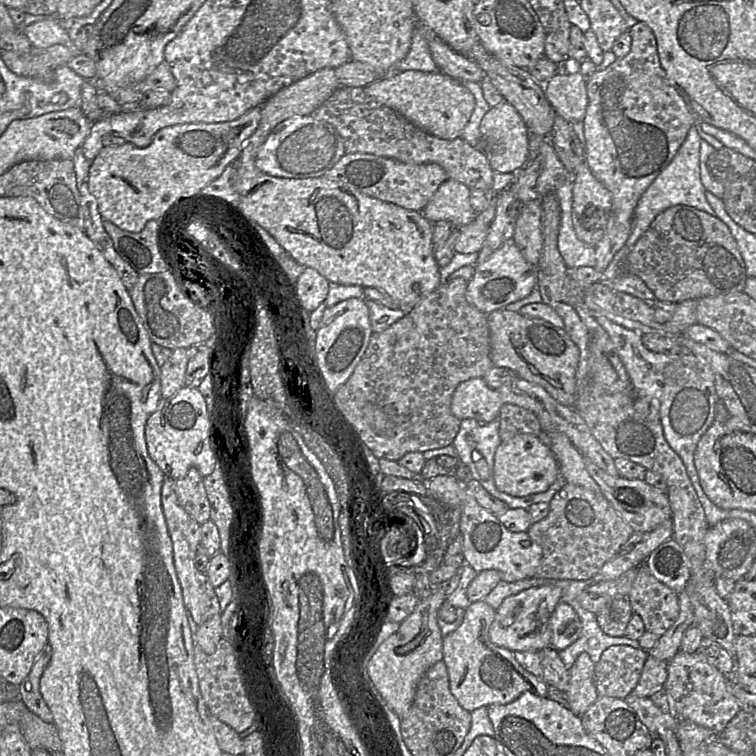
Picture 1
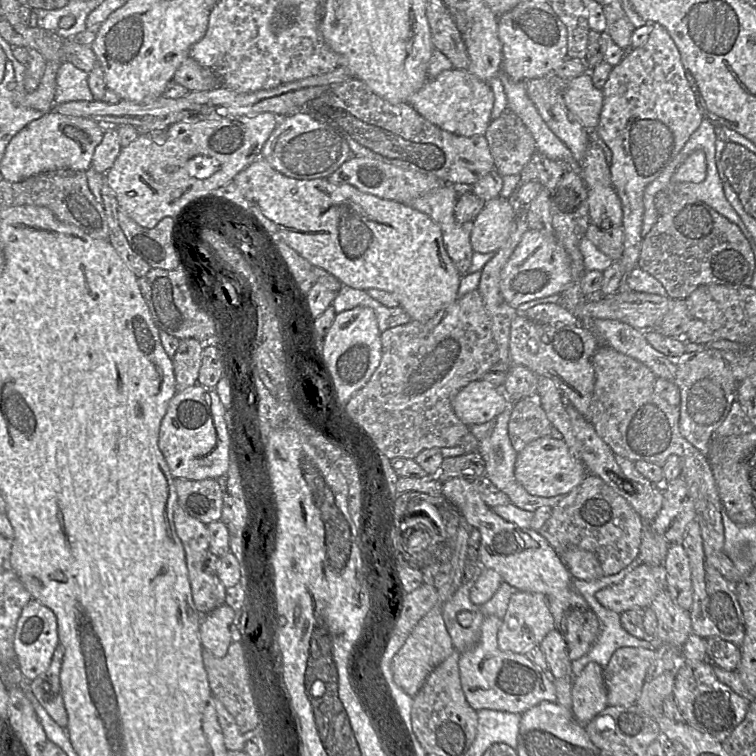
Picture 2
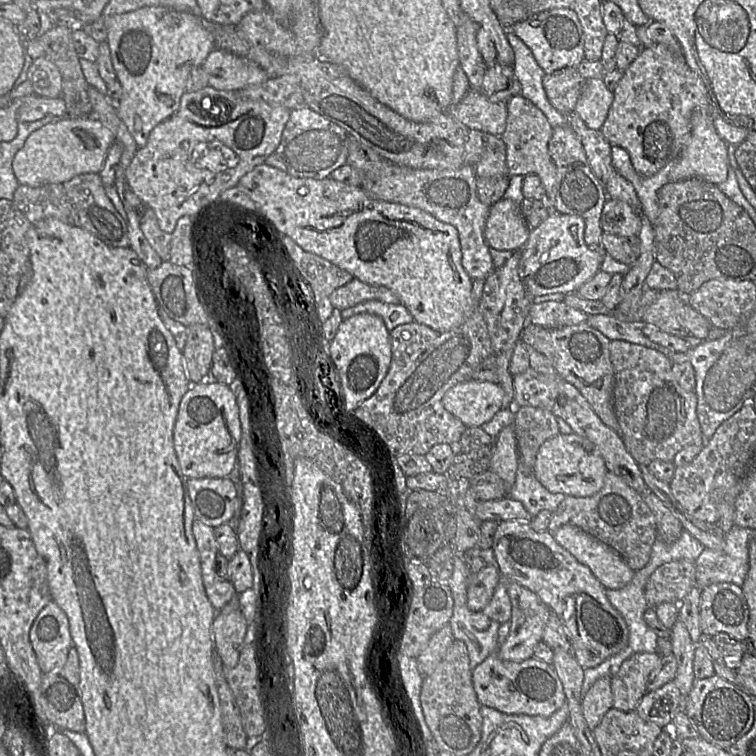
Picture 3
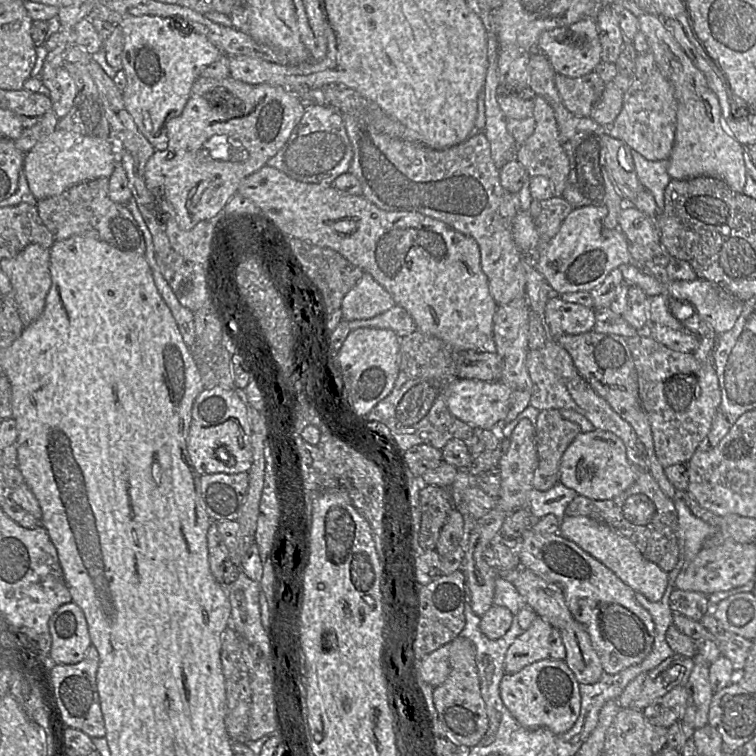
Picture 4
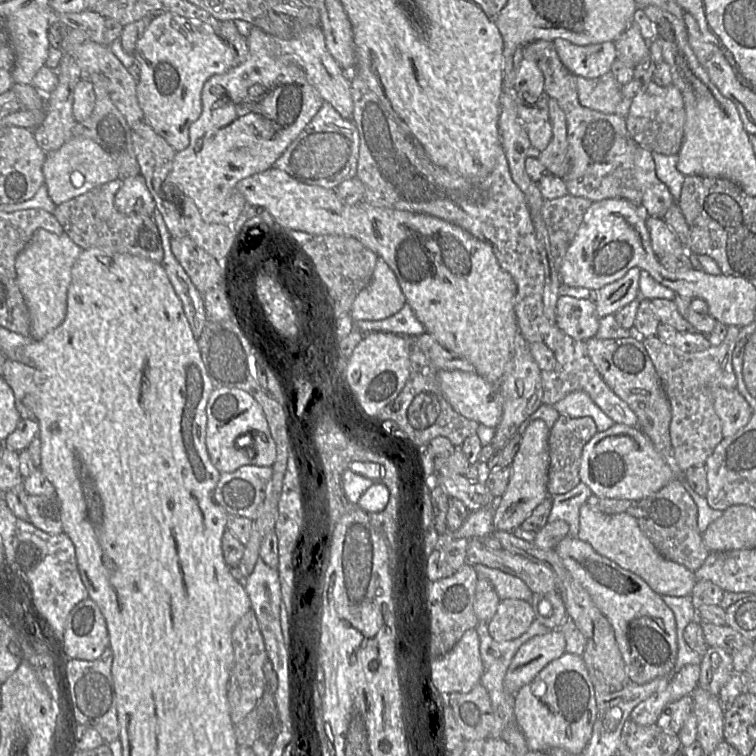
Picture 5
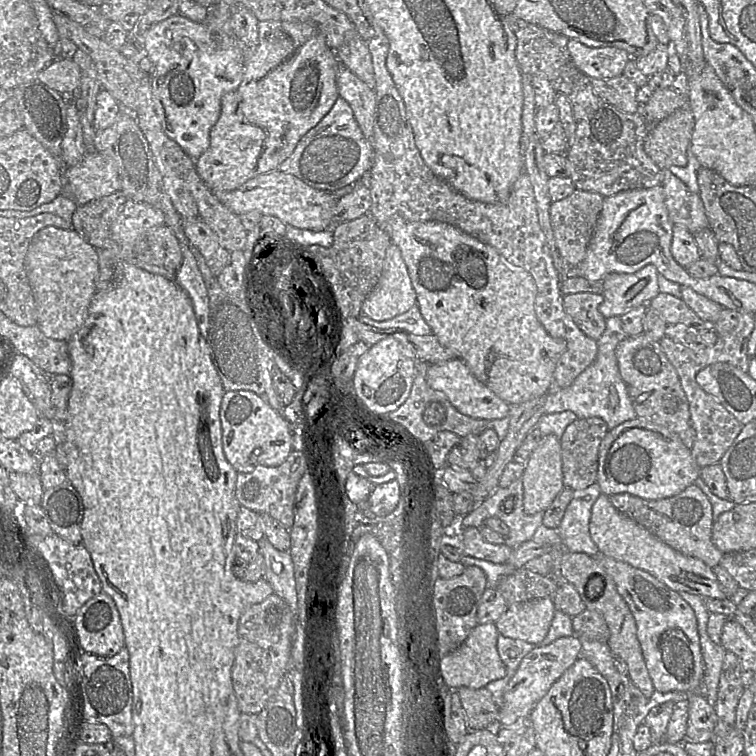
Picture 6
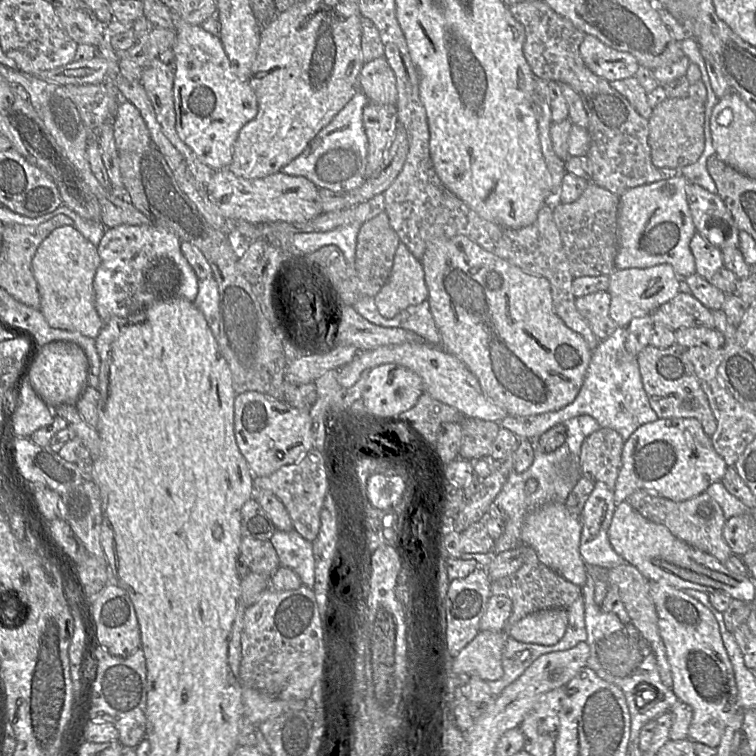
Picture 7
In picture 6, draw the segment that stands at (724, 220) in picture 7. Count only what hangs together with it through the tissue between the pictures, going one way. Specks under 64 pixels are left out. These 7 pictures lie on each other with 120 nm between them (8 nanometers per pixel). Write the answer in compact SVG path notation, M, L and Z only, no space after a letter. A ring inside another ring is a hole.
M668 169L665 170L661 186L664 189L669 218L674 225L683 226L691 233L709 229L709 221L698 193L690 191Z

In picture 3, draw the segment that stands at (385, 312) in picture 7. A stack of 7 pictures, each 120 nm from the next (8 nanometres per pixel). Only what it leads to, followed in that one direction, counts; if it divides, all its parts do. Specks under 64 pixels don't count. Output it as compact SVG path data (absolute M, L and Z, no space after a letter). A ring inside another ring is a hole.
M357 278L334 290L328 298L333 307L340 311L368 300L379 300L387 304L400 303L397 295L390 289L372 286Z

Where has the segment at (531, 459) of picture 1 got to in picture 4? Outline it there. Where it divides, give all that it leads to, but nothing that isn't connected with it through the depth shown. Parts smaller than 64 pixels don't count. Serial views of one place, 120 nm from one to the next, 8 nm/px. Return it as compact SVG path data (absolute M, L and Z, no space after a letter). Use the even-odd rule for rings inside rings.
M594 429L580 432L565 450L560 463L559 482L579 496L592 500L609 500L634 484L644 470L646 469L640 469L628 460L626 447L618 436Z

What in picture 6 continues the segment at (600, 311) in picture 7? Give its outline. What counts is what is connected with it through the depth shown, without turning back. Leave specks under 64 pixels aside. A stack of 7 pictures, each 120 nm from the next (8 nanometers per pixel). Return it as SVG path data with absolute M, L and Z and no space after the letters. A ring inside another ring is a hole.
M576 293L563 295L564 311L589 338L598 340L606 327L606 319L599 312L602 294Z

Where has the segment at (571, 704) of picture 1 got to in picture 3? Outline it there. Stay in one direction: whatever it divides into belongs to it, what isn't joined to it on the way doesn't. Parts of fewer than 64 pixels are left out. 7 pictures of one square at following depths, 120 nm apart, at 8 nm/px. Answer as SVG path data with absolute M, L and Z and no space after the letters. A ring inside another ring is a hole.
M600 678L581 698L582 715L592 731L604 715L613 708L613 694L610 679Z

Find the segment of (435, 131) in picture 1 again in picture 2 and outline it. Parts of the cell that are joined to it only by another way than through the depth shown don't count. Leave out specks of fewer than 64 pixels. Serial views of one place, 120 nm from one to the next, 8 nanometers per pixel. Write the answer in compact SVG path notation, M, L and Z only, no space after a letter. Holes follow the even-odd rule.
M453 68L429 78L420 90L409 97L407 104L439 128L456 135L472 137L484 135L490 125L494 94L486 82L466 70Z

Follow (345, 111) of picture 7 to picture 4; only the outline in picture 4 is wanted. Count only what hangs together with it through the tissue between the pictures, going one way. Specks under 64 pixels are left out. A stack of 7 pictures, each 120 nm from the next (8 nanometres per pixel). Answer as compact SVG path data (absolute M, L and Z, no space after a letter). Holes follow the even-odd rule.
M306 104L305 113L289 139L277 154L268 160L267 165L301 182L332 186L338 176L350 172L352 158L353 149L343 115L332 107Z

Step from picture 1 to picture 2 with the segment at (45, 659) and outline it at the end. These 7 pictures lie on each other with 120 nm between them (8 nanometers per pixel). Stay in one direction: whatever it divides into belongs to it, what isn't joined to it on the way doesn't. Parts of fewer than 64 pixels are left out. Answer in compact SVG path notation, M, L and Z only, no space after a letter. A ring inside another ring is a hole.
M59 643L54 650L49 668L30 681L30 689L49 716L60 727L66 728L68 716L62 698L59 679L63 655L64 647Z

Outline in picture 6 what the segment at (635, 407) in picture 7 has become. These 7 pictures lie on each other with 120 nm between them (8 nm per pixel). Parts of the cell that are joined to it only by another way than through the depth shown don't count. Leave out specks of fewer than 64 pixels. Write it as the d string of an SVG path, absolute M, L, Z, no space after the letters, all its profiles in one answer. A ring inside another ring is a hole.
M620 317L607 318L605 330L597 340L597 356L594 362L579 374L570 386L553 389L545 395L543 414L571 411L578 419L597 417L607 424L609 430L623 422L636 419L637 415L627 386L621 378L616 358L616 348L626 337L628 336L623 330Z

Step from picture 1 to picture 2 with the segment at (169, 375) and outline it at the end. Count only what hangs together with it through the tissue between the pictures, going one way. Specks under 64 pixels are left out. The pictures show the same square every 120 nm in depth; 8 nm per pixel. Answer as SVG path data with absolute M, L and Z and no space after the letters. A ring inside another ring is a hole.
M196 339L180 340L179 347L172 358L176 392L198 384L202 350L200 342Z

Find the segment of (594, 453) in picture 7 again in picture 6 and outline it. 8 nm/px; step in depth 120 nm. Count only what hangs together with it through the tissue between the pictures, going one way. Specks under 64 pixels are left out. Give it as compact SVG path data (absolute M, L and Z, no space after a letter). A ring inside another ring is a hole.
M597 417L577 419L567 426L559 439L566 489L576 491L596 483L599 447L608 431L607 424Z

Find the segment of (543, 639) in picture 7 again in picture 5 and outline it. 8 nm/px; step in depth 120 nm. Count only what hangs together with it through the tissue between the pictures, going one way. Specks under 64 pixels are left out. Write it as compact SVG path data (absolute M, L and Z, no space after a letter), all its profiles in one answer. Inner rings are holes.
M505 599L487 623L488 633L497 642L514 640L524 634L535 621L529 601Z

